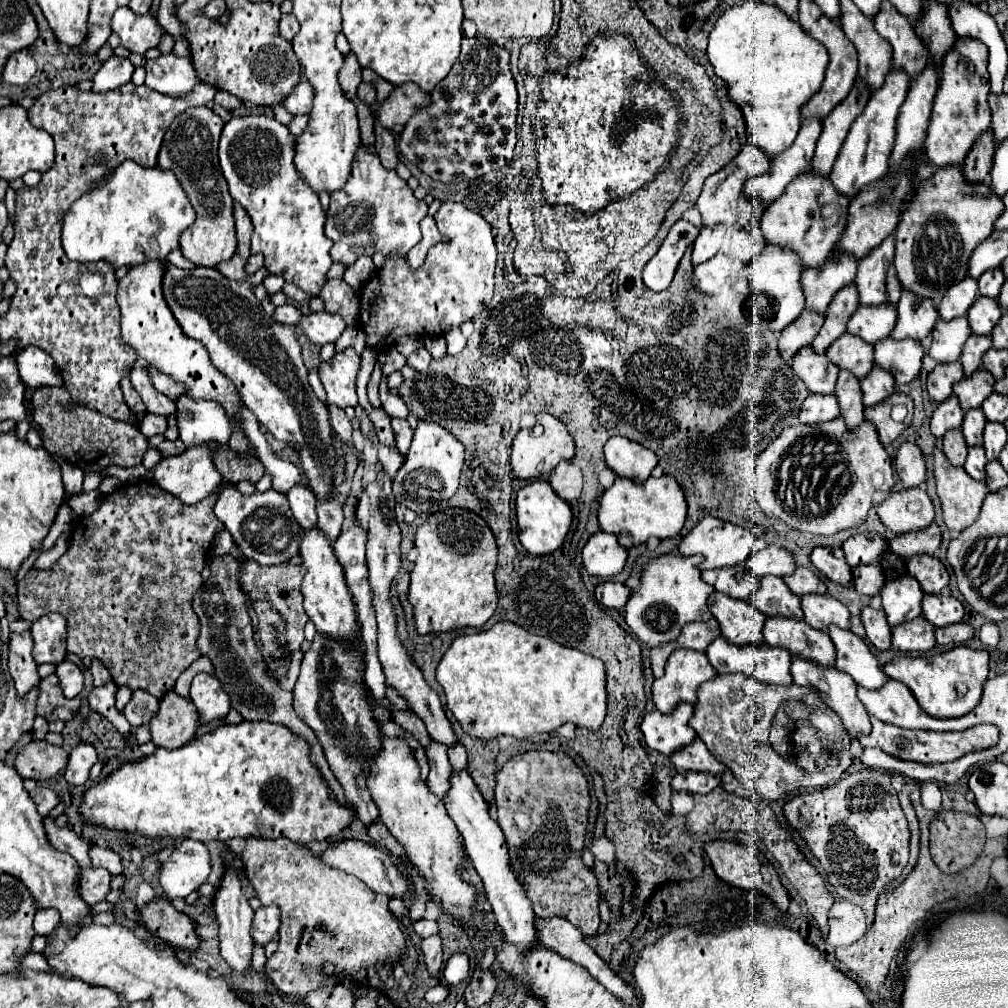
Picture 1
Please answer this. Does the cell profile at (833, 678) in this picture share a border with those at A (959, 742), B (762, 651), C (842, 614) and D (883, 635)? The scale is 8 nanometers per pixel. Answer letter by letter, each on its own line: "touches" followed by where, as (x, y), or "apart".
A: touches (866, 732)
B: touches (789, 669)
C: apart
D: apart

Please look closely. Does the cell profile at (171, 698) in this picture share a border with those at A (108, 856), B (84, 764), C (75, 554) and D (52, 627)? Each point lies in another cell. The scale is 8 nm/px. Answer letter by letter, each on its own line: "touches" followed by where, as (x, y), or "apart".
A: apart
B: apart
C: touches (166, 693)
D: apart

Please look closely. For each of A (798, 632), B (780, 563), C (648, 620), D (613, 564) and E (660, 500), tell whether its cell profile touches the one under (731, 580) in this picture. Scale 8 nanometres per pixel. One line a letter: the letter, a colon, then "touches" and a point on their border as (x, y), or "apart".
A: apart
B: touches (750, 571)
C: touches (706, 581)
D: apart
E: apart

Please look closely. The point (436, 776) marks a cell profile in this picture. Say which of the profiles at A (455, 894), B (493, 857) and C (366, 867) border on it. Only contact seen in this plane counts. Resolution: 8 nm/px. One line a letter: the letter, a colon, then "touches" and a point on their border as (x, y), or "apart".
A: touches (432, 792)
B: touches (449, 786)
C: apart

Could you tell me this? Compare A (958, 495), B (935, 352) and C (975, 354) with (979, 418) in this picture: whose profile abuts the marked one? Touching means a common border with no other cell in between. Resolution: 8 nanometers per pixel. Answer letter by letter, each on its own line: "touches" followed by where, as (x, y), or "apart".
A: apart
B: apart
C: apart

